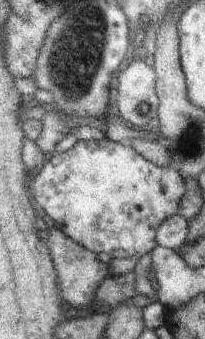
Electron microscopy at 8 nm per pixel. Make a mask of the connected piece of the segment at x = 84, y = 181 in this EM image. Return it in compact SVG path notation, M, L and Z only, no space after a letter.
M110 138L82 139L65 152L51 154L36 171L32 190L38 206L74 242L93 253L106 252L111 257L138 259L157 245L157 227L179 212L179 200L187 191L184 178L176 169L152 164L130 145L124 146Z

